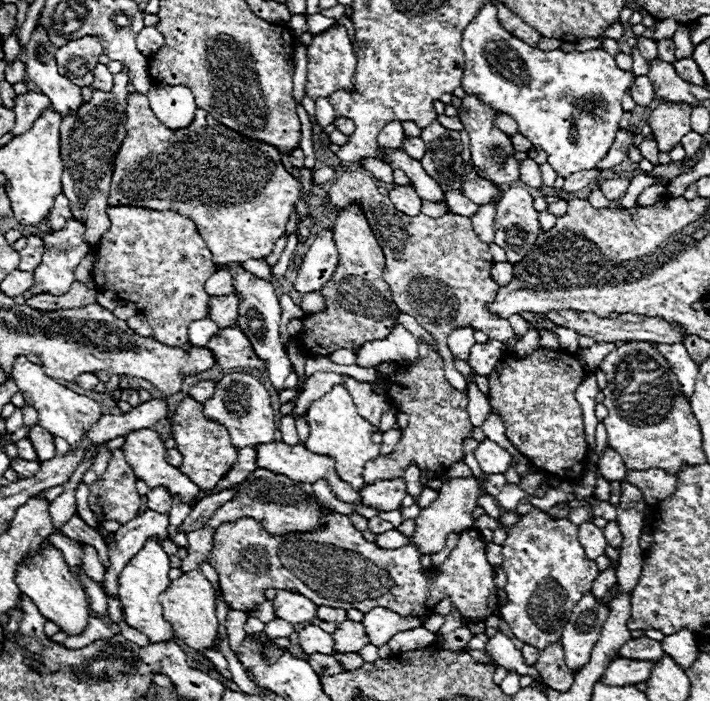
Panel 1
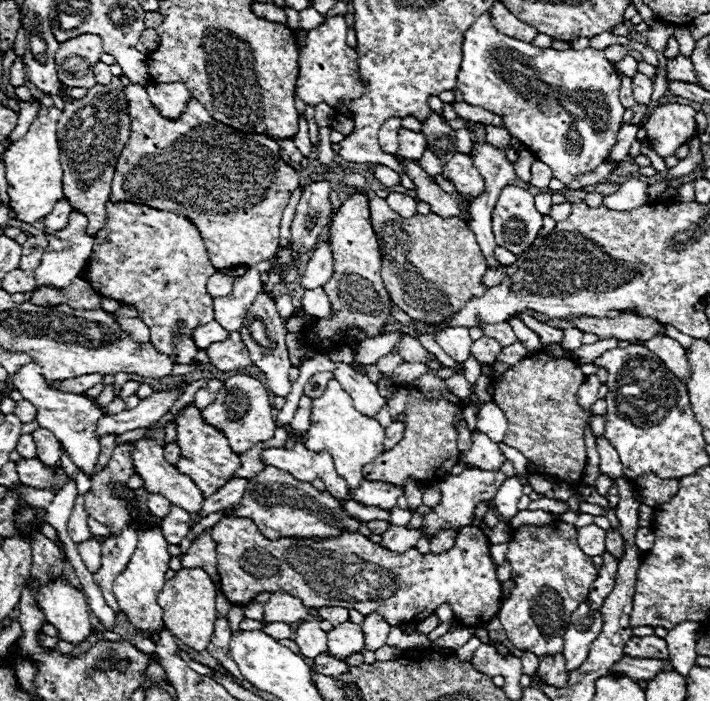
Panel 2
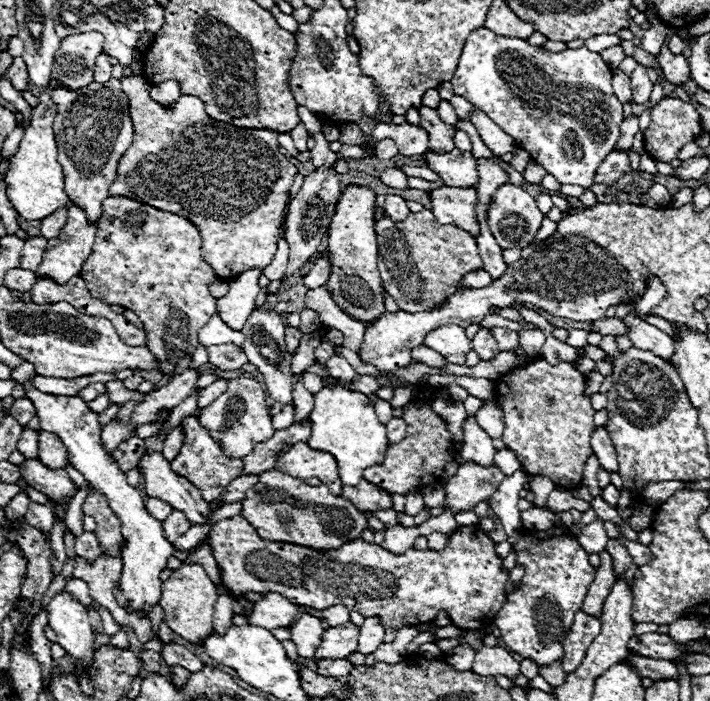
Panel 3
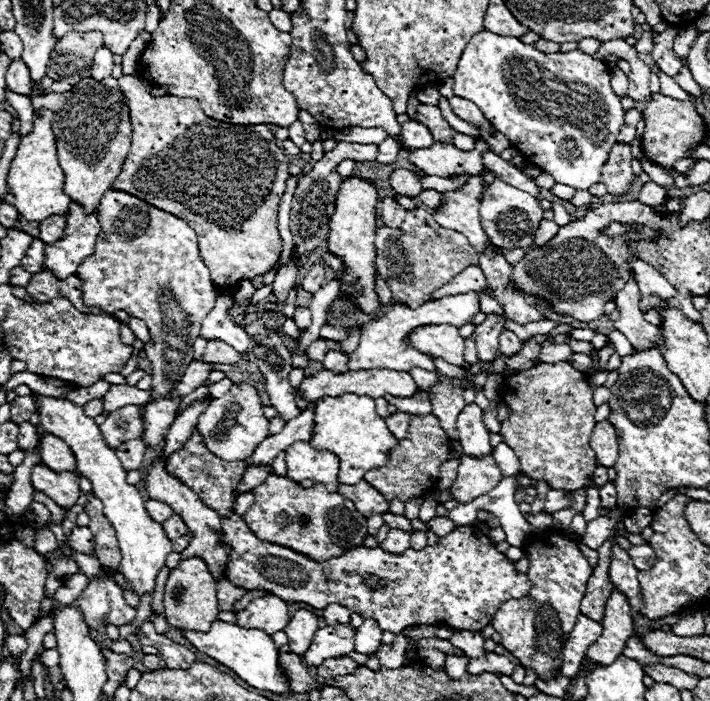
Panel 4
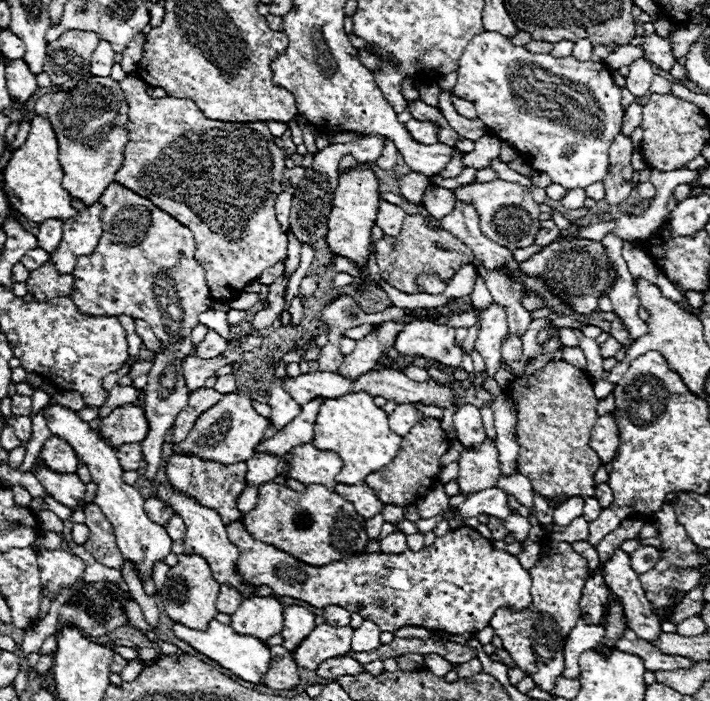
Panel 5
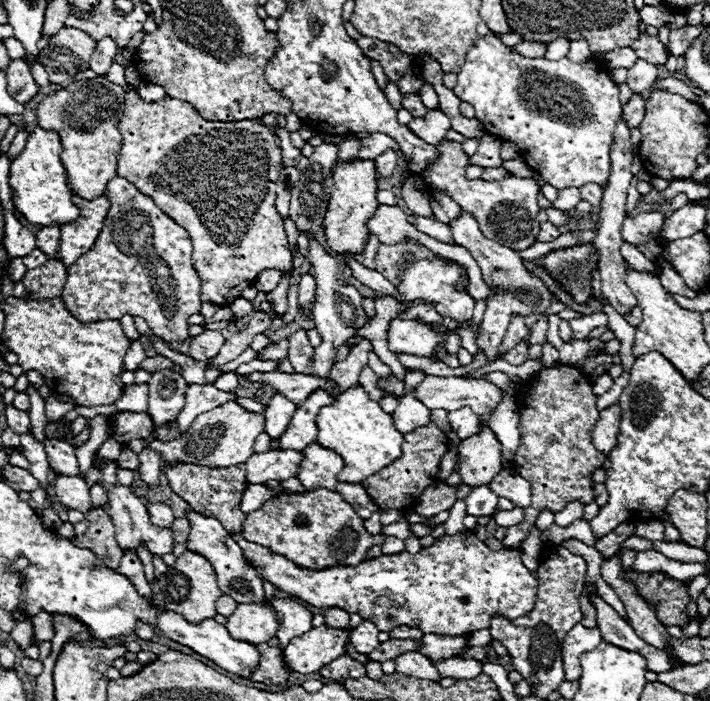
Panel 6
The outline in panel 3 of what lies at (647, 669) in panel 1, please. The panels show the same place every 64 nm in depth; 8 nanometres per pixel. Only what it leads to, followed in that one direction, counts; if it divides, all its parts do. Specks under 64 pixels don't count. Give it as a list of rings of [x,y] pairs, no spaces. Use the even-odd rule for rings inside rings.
[[[626,658],[642,678],[658,680],[658,678],[674,678],[680,682],[680,672],[670,660],[654,660],[654,658]]]

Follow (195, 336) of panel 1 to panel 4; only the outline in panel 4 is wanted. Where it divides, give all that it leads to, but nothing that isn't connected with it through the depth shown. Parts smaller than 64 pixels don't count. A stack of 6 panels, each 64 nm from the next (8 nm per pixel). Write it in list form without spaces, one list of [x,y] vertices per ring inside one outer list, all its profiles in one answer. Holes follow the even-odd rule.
[[[229,295],[217,297],[214,310],[206,314],[202,320],[202,336],[206,340],[224,340],[226,344],[233,346],[238,352],[248,352],[252,346],[256,346],[256,340],[250,338],[242,328],[238,328],[230,319],[228,311],[232,305]]]

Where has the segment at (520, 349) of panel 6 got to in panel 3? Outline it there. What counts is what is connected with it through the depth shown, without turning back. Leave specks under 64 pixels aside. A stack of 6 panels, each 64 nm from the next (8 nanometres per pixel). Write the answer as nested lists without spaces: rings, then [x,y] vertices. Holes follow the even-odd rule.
[[[492,328],[492,336],[498,340],[500,352],[508,352],[508,350],[520,348],[518,334],[512,332],[512,330],[508,330],[508,328]]]

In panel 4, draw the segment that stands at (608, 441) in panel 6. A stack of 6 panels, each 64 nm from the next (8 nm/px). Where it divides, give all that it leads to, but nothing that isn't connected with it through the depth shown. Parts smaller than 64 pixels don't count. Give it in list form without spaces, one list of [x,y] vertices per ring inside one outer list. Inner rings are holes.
[[[596,422],[592,436],[590,436],[590,448],[596,452],[600,466],[614,466],[618,458],[618,442],[616,442],[616,430],[614,426],[606,422]]]

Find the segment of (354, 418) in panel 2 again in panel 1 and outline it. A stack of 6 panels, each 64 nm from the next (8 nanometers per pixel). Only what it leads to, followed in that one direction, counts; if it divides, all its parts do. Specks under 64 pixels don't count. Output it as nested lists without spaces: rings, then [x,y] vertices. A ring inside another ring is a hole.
[[[336,384],[322,398],[314,400],[308,408],[308,426],[310,426],[310,434],[306,440],[306,448],[316,454],[332,456],[336,462],[338,476],[344,482],[352,484],[354,490],[360,490],[364,484],[362,468],[368,460],[374,460],[380,454],[382,432],[376,432],[374,426],[358,414],[348,390]]]

